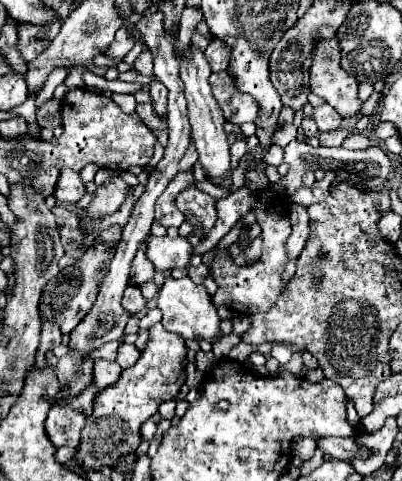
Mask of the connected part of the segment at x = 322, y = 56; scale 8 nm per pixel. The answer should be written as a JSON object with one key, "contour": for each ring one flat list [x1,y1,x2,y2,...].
{"contour":[[336,37,330,41,320,41,314,49,314,65,310,69,310,85,312,85,312,93,316,93,318,97,326,99,328,105,332,105,342,117,352,117,360,111,360,101,356,97,358,93,358,81,348,75,346,71,340,69,340,47]]}

